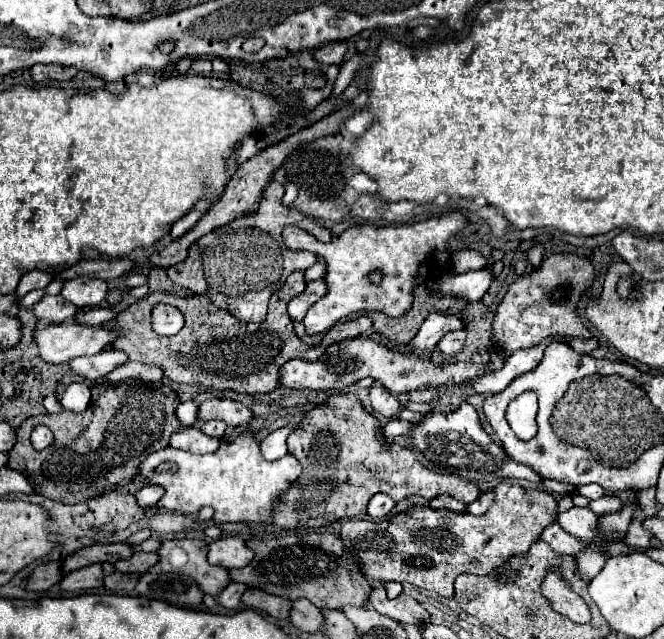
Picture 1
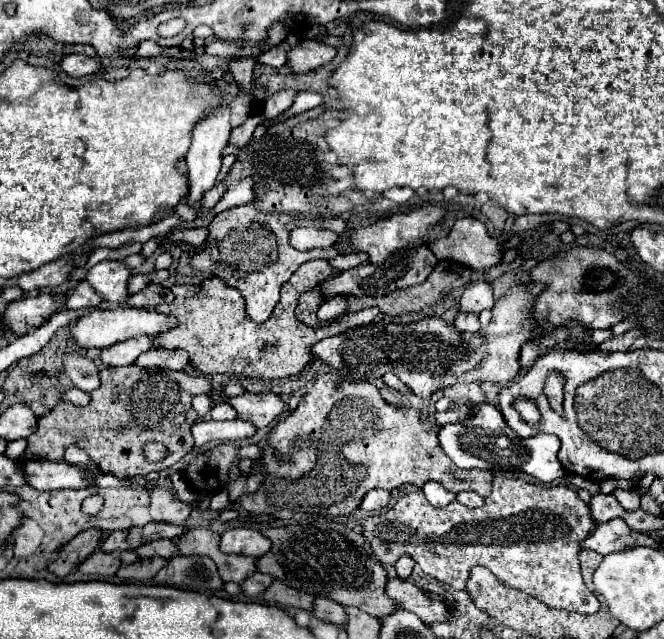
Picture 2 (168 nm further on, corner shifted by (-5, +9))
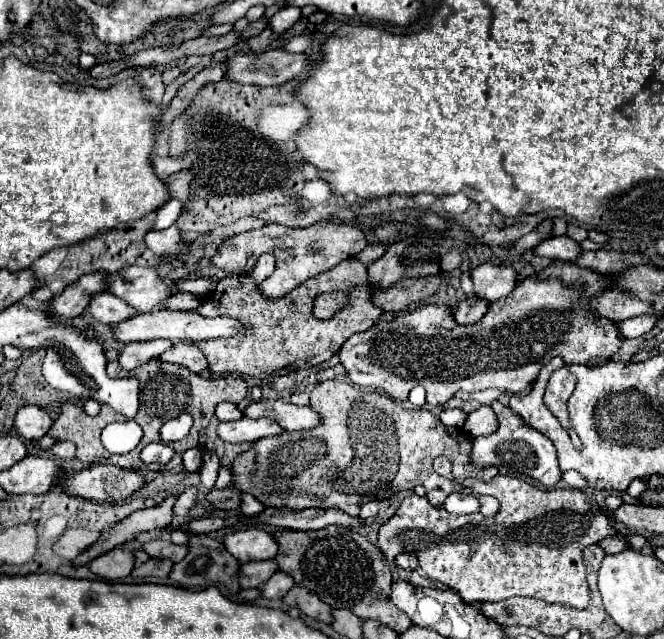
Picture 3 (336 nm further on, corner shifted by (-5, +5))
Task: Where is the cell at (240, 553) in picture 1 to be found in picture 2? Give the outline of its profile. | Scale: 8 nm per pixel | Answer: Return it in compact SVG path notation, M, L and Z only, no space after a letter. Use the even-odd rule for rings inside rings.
M238 527L226 530L220 540L220 550L228 554L264 556L272 548L272 542L254 528Z

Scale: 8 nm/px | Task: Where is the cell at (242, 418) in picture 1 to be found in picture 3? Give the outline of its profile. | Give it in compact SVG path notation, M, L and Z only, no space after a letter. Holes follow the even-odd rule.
M260 400L260 402L252 402L244 414L248 418L270 418L276 420L276 424L280 424L284 430L292 432L292 430L308 430L314 428L320 422L320 416L316 412L312 412L312 408L308 406L296 406L296 404L288 404L282 400Z

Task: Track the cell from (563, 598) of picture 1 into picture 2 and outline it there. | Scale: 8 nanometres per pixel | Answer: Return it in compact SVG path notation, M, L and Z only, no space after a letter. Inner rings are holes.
M496 476L492 494L486 498L482 508L466 508L460 502L450 502L444 508L434 508L422 490L410 492L396 502L396 506L380 516L362 518L364 536L368 538L376 558L382 564L394 564L400 556L408 554L420 564L422 572L434 576L436 580L450 584L456 590L466 590L466 580L470 578L472 566L488 568L506 588L522 590L528 596L538 598L546 606L562 608L580 614L596 614L600 608L598 598L588 590L580 574L578 554L582 550L582 540L586 540L596 524L590 516L590 506L584 504L578 492L570 486L538 486L526 480L514 480Z

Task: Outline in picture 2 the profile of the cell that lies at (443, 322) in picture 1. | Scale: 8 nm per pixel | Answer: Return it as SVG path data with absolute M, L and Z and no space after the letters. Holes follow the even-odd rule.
M476 280L472 284L466 286L466 290L462 292L456 310L458 312L476 312L480 314L484 308L492 308L494 306L494 294L492 294L492 284L490 282L482 282Z

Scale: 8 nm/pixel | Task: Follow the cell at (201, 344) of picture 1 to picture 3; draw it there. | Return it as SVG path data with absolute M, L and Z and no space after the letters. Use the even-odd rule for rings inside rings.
M262 254L256 262L252 274L234 274L218 282L214 294L210 298L202 298L196 312L200 316L230 316L244 324L248 330L244 336L232 336L232 338L216 338L216 340L202 340L194 342L204 356L208 358L208 370L214 374L244 374L254 378L266 378L276 374L278 370L296 372L302 368L312 368L328 358L332 358L342 342L350 338L356 332L368 330L378 316L382 314L380 308L376 308L370 302L368 286L366 282L366 266L358 262L356 258L344 260L336 268L330 268L328 272L320 272L320 276L314 276L312 280L306 280L300 284L300 288L294 288L286 296L278 300L266 300L256 284L270 276L274 270L274 258L270 254ZM344 290L350 296L348 308L334 314L330 320L316 320L312 316L312 300L320 292L334 292Z

